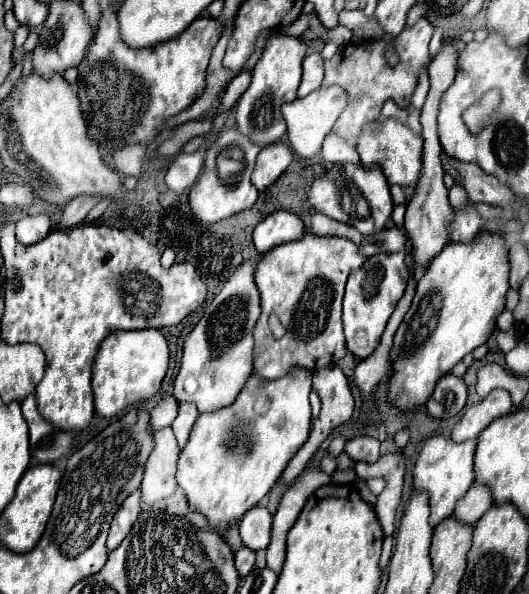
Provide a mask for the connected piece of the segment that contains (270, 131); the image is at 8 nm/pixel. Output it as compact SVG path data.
M277 35L267 41L263 55L259 57L251 71L251 83L235 105L235 121L237 129L259 147L277 143L285 135L287 127L281 117L281 105L297 97L297 87L301 83L301 61L305 53L307 45L301 39Z

